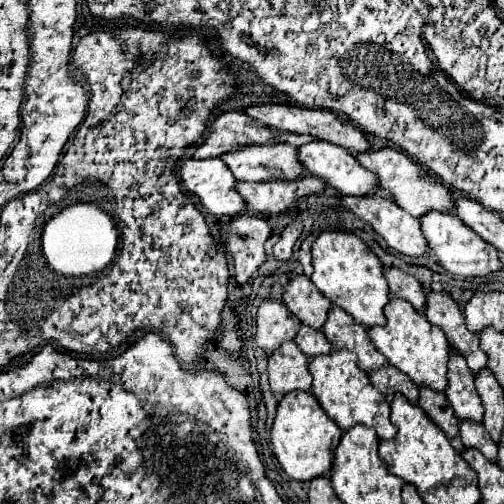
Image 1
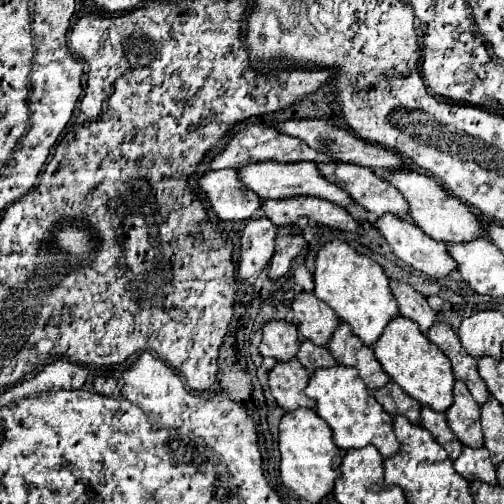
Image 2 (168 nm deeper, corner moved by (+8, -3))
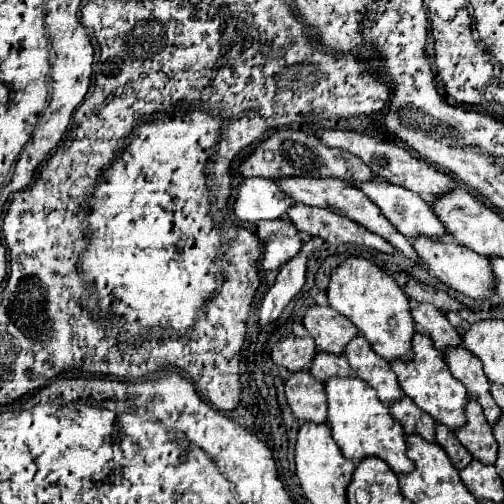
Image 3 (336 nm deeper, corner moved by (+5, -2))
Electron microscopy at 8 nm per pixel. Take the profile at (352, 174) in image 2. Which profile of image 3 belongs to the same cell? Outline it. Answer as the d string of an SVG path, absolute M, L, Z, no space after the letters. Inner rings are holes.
M379 177L367 181L367 183L359 183L359 189L373 199L373 203L381 209L381 213L405 235L405 237L417 237L417 235L427 235L431 239L439 239L445 233L443 223L435 217L435 213L429 209L429 203L425 203L419 195L415 195L413 191L407 191L399 185L387 183Z

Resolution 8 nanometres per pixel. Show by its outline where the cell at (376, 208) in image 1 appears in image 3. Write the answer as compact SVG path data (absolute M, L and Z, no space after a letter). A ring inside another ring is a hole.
M423 235L419 239L411 241L419 259L423 261L423 267L437 277L439 281L443 281L445 285L453 287L459 293L465 293L471 299L489 299L489 291L493 289L493 275L491 275L491 267L487 257L461 247L455 241L443 241L443 243L431 243L431 239L423 239Z

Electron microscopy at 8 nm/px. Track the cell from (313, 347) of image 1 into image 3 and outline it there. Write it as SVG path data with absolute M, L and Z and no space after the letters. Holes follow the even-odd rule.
M317 351L315 359L311 361L311 367L309 367L309 373L317 379L317 381L327 381L329 377L333 375L339 375L339 377L349 377L351 375L351 367L347 363L347 359L343 355L331 355L331 353L323 353L323 351Z

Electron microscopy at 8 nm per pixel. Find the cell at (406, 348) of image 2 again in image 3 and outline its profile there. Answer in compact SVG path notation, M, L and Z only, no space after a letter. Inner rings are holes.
M415 333L413 335L413 359L403 361L403 359L395 359L391 361L391 369L395 371L399 385L403 389L403 393L407 397L411 397L425 413L429 413L435 421L447 425L449 429L461 427L465 423L465 403L467 403L467 391L463 387L463 383L459 383L451 371L447 369L447 363L443 359L443 353L437 351L431 343L431 339L423 333Z

